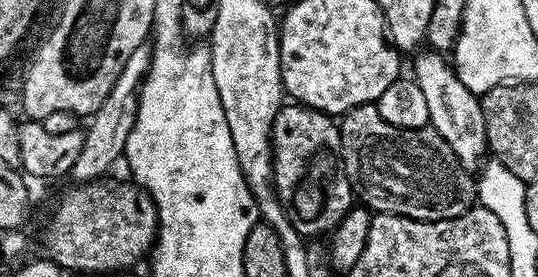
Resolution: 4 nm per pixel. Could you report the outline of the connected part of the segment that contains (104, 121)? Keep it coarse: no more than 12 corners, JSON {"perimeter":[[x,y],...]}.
{"perimeter":[[152,47],[131,54],[70,175],[98,181],[117,160],[136,122],[137,95]]}

